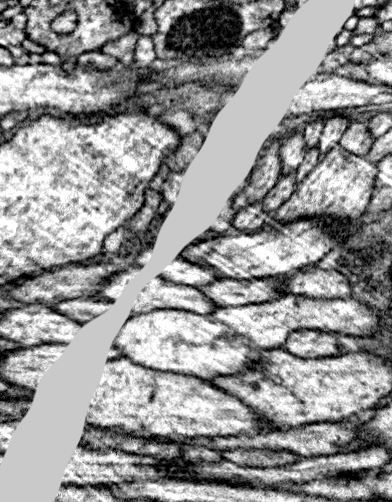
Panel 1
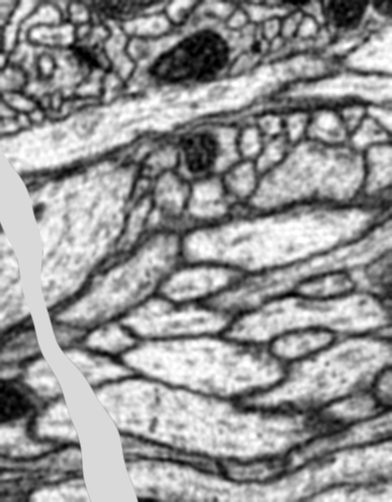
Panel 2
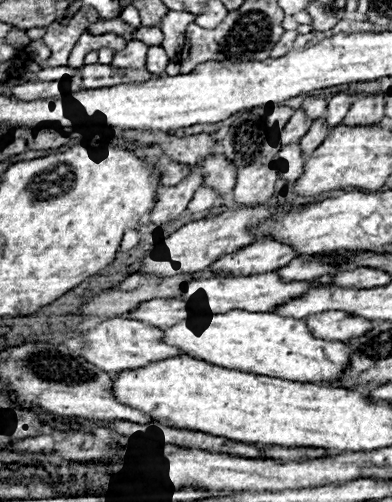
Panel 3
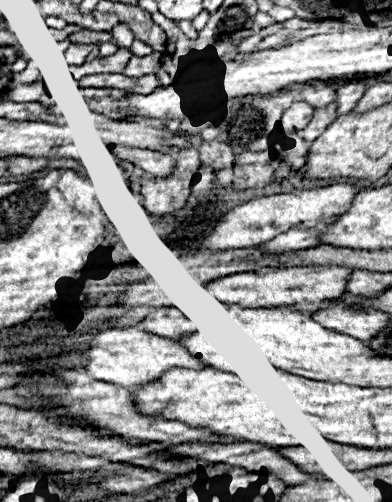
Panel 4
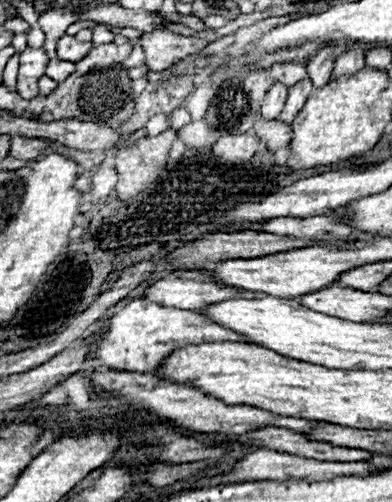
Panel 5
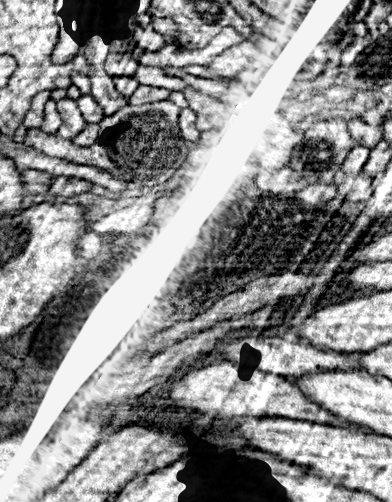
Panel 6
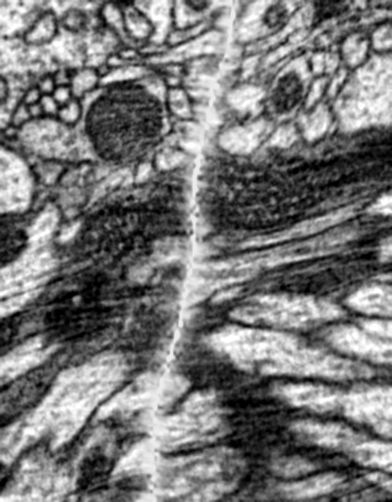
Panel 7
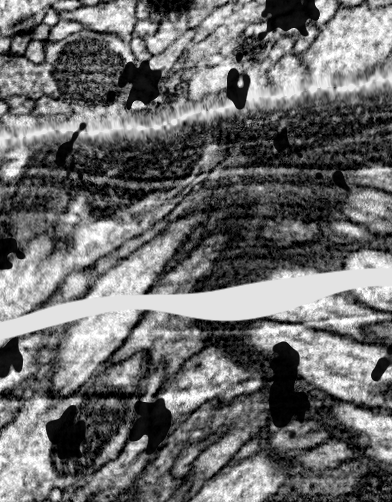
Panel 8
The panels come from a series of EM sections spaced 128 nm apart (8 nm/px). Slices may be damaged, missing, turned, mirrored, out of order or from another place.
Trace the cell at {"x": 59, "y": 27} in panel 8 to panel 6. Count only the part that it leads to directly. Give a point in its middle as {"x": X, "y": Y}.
{"x": 145, "y": 94}

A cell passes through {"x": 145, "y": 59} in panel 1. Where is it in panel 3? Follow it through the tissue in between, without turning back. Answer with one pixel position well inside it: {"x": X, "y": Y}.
{"x": 158, "y": 62}

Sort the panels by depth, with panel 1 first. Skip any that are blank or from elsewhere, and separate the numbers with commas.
1, 2, 3, 4, 5, 6, 7, 8

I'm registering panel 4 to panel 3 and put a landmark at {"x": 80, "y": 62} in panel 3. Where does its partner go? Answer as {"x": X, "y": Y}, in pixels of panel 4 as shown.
{"x": 76, "y": 60}

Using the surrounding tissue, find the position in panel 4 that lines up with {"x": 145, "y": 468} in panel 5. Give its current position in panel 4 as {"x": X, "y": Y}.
{"x": 156, "y": 485}

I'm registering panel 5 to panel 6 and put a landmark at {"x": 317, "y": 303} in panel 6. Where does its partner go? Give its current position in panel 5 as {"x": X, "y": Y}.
{"x": 267, "y": 250}

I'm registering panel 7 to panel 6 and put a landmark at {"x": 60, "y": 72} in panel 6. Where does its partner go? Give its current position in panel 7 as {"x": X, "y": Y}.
{"x": 36, "y": 52}

